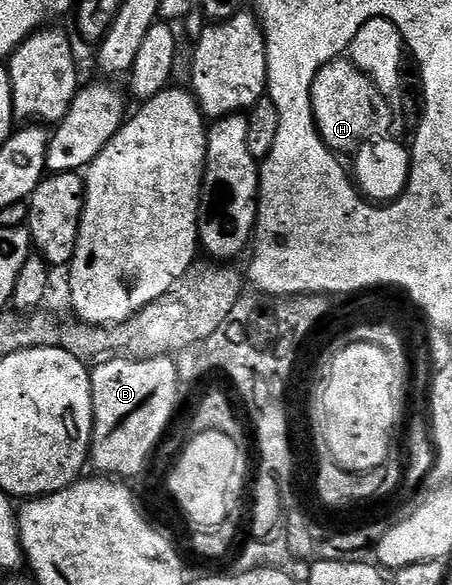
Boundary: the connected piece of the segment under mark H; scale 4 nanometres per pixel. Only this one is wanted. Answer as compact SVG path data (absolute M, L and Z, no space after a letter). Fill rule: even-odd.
M346 56L335 58L327 66L320 68L318 75L311 77L311 86L307 89L305 100L310 103L310 124L319 135L322 150L335 158L336 163L342 161L342 150L358 150L364 142L390 142L396 137L396 131L393 130L394 114L390 111L391 99L382 95L373 80Z

